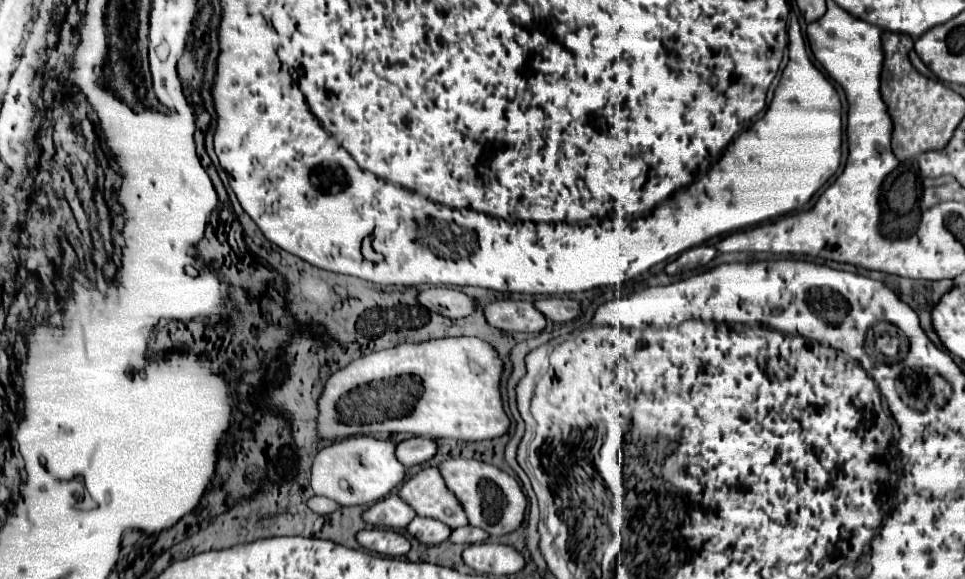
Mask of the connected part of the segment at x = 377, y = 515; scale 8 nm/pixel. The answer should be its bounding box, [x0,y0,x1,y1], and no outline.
[361,493,415,529]

